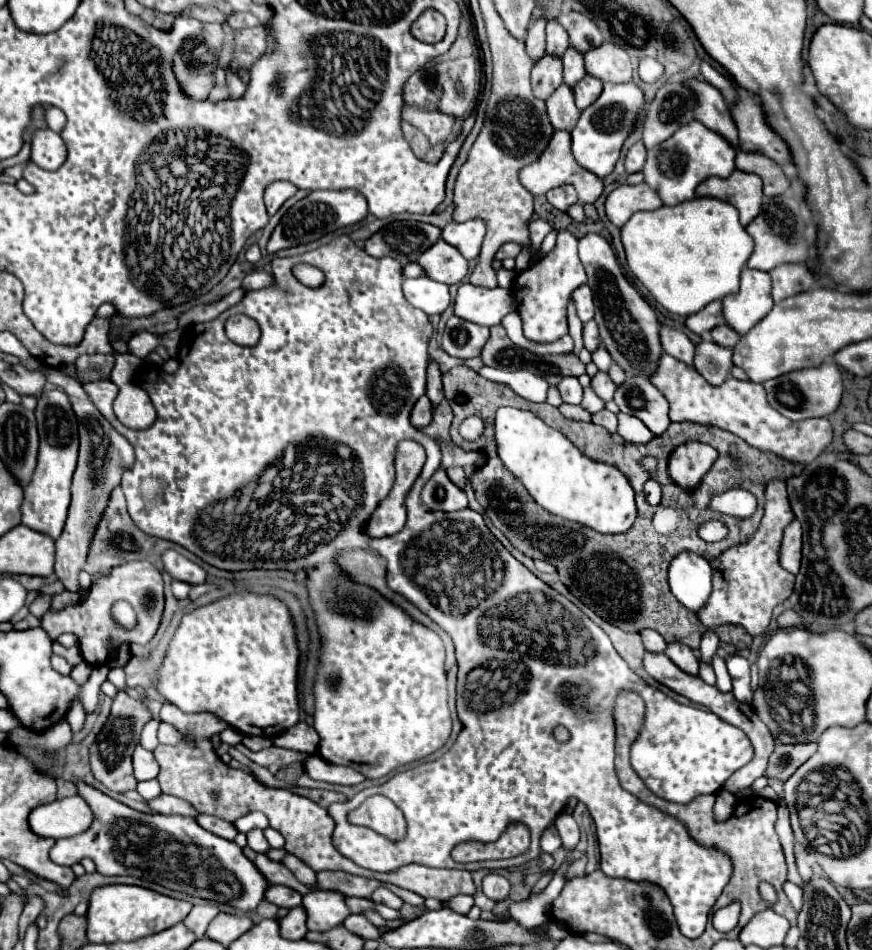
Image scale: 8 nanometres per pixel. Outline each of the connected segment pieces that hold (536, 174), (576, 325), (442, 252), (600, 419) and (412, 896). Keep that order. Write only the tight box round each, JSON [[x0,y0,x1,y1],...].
[[520,130,602,203],[568,305,584,355],[418,239,468,285],[592,409,618,433],[387,884,425,906]]

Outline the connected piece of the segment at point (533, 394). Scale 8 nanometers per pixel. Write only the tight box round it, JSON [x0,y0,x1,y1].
[478,367,549,403]

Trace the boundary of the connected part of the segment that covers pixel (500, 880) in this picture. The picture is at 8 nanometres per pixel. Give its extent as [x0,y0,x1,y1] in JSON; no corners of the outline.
[482,873,510,901]

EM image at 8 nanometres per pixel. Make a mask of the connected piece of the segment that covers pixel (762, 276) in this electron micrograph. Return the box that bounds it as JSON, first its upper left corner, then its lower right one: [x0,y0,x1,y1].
[722,267,774,335]

